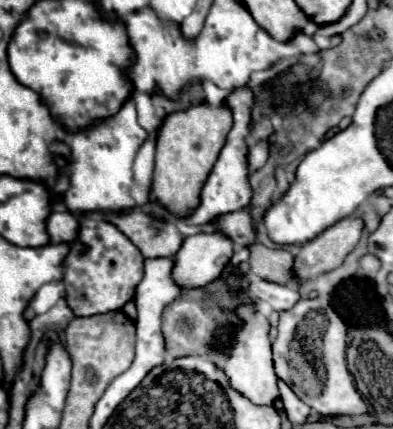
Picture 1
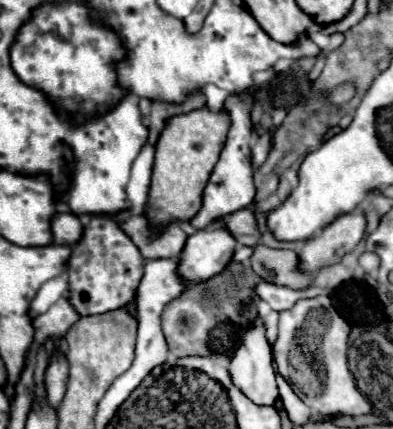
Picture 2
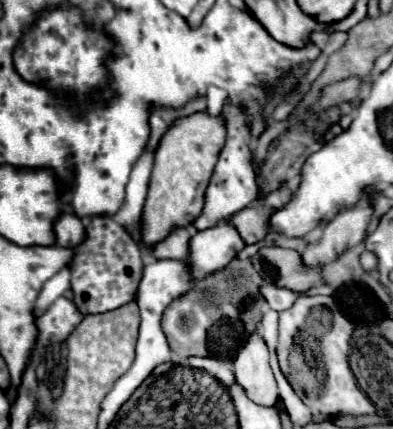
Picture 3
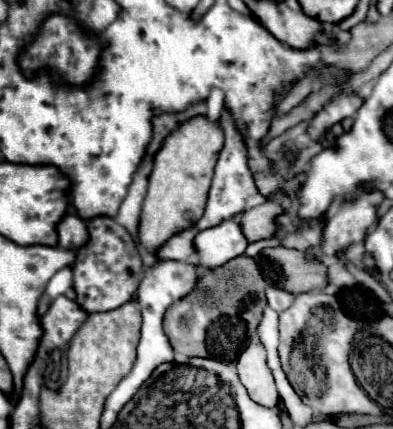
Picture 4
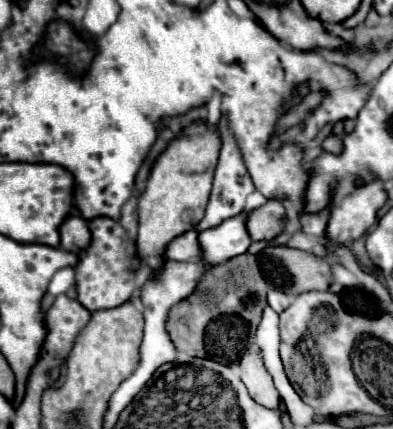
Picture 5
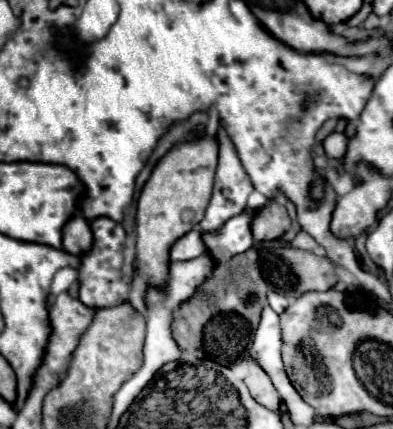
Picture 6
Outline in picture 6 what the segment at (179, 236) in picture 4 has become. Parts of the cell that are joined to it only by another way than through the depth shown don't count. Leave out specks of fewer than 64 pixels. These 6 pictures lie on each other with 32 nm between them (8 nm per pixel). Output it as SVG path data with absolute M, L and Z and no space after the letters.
M190 230L170 246L170 260L192 260L204 254L200 230Z

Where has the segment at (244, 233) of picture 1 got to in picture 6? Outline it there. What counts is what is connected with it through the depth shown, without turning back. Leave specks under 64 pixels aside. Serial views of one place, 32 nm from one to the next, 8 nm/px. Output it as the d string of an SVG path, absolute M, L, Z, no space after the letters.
M270 200L266 206L254 212L254 218L250 222L250 230L254 240L276 240L288 230L288 214L282 204L276 200Z

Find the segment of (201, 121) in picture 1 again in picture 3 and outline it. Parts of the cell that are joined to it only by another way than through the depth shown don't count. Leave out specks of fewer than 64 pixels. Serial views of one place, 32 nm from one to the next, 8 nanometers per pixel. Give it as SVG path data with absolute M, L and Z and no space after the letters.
M194 112L186 118L174 120L174 124L162 136L156 148L154 170L150 178L148 198L142 212L142 236L144 244L152 246L174 228L190 224L204 206L204 192L208 188L212 170L218 162L220 150L226 140L226 122L222 116L210 116L208 112Z

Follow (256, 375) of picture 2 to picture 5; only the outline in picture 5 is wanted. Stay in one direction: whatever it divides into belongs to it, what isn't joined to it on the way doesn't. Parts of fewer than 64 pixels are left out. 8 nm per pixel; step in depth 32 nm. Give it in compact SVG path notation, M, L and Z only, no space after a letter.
M250 346L246 350L246 354L240 360L240 368L242 368L242 382L248 388L252 400L256 400L266 408L278 408L280 404L278 390L272 382L270 372L264 366L262 352L256 346Z

